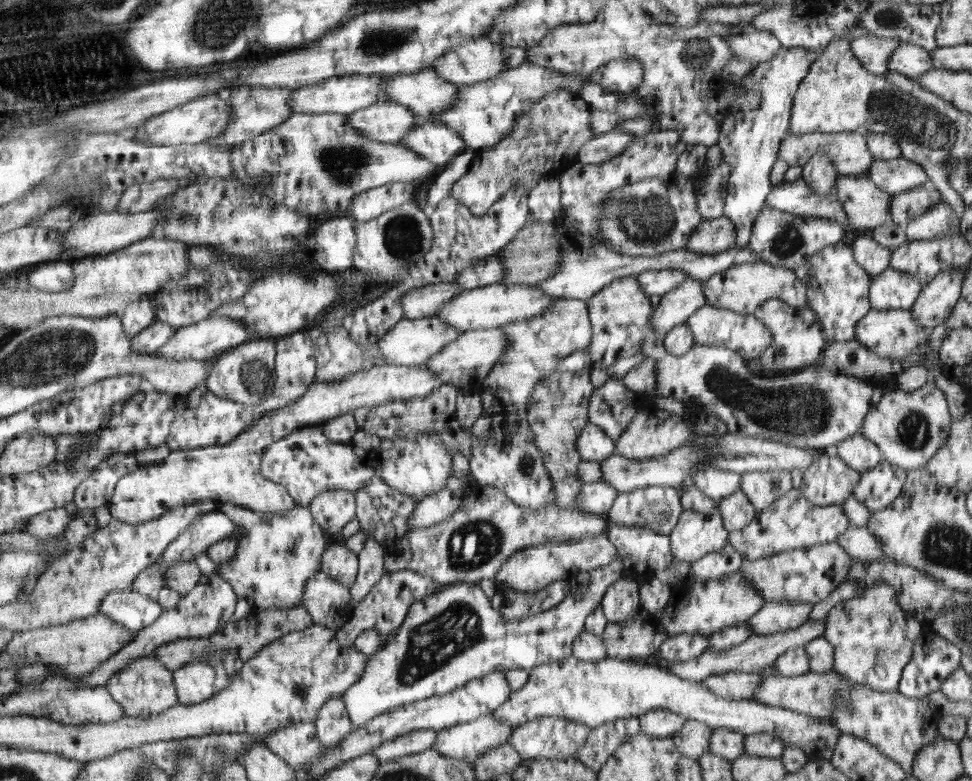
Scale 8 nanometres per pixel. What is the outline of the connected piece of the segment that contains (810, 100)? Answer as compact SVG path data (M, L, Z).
M836 37L828 47L816 53L808 74L800 81L795 94L794 106L791 112L790 131L794 135L811 132L839 133L888 133L898 141L902 156L908 160L916 160L916 164L940 164L944 156L948 156L948 148L954 146L956 135L950 125L932 107L926 106L916 97L898 90L894 92L894 85L886 80L884 75L875 75L861 66L858 58L854 57L851 42L844 37Z

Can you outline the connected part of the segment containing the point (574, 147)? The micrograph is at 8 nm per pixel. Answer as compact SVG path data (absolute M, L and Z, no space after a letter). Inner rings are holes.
M566 90L544 95L540 102L520 115L514 129L510 129L496 146L480 149L478 162L470 163L466 173L453 184L449 196L466 205L474 216L484 216L512 187L526 185L530 192L540 179L560 175L577 164L581 150L595 138L597 133L592 129L594 112L589 101Z

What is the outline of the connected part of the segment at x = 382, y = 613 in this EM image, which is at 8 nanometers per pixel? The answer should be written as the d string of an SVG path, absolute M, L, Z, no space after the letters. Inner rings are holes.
M409 570L385 572L370 592L353 608L352 618L336 630L340 645L351 646L356 637L366 630L376 630L380 640L389 639L400 626L403 626L410 608L420 600L427 598L439 586L430 576L422 576Z

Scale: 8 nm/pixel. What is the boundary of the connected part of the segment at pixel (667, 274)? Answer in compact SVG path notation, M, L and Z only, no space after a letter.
M664 269L648 270L637 274L637 281L647 296L664 297L668 292L682 285L689 277L684 270Z

